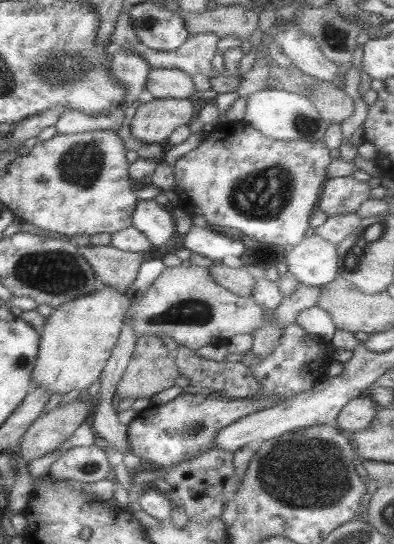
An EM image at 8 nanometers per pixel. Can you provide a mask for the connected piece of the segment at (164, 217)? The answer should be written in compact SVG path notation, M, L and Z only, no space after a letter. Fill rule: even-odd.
M139 200L132 211L131 226L136 228L156 248L174 247L178 237L175 232L174 216L155 201Z

